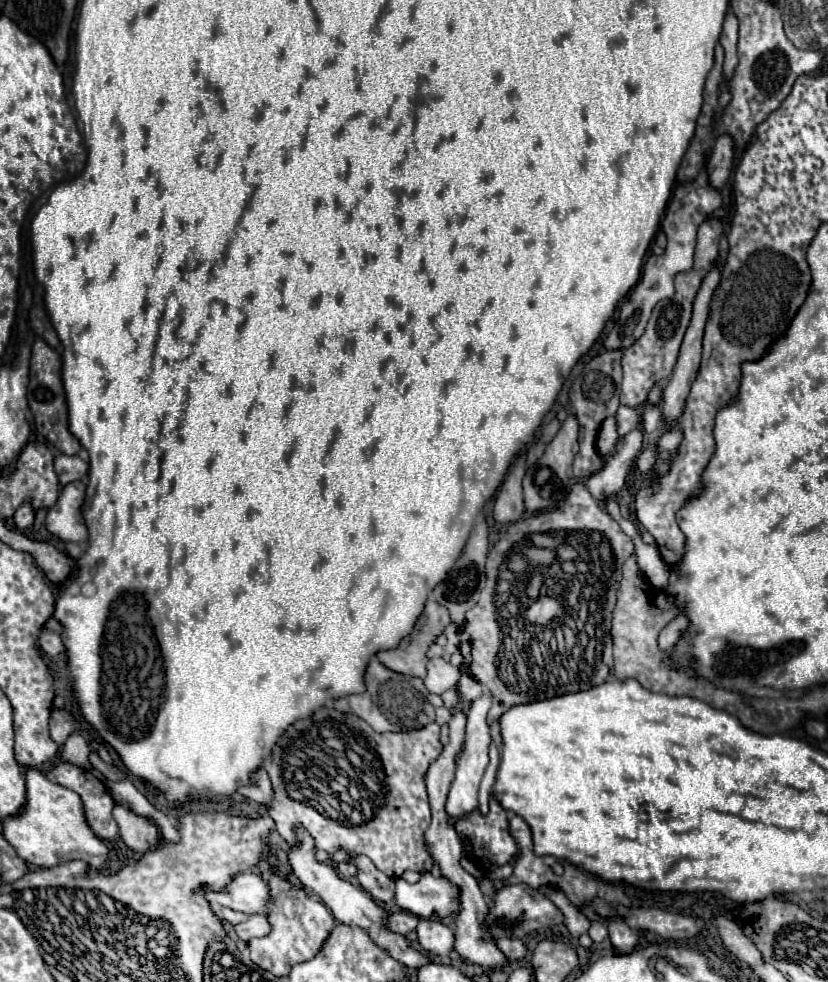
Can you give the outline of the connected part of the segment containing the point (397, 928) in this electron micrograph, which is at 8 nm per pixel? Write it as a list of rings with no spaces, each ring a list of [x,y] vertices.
[[[389,912],[387,914],[387,926],[391,926],[391,932],[395,934],[401,934],[401,936],[409,936],[415,928],[417,928],[417,922],[419,918],[413,916],[413,914],[407,914],[407,912]]]

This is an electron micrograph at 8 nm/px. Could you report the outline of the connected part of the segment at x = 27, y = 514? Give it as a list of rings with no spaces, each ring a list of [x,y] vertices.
[[[23,504],[23,506],[19,506],[19,508],[15,510],[15,514],[13,514],[13,524],[15,524],[19,530],[25,530],[25,528],[29,528],[29,526],[33,524],[33,518],[35,518],[33,508],[31,508],[29,504]]]

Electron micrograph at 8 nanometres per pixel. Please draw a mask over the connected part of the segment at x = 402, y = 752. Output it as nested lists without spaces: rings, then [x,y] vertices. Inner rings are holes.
[[[325,706],[317,710],[311,718],[295,722],[287,730],[287,734],[277,742],[273,754],[269,756],[265,768],[275,788],[275,800],[269,814],[277,824],[279,836],[289,846],[297,846],[295,828],[301,826],[313,836],[315,850],[323,848],[329,854],[345,850],[353,858],[363,854],[371,858],[371,862],[389,878],[399,878],[405,870],[415,870],[415,872],[431,870],[433,858],[425,844],[425,830],[431,822],[431,808],[425,794],[423,776],[429,764],[441,754],[441,750],[443,746],[439,742],[439,724],[435,722],[431,722],[421,730],[399,732],[399,734],[395,732],[377,734],[365,720],[357,718],[355,714],[343,714],[331,706]],[[351,778],[357,780],[357,792],[349,790],[353,782]]]

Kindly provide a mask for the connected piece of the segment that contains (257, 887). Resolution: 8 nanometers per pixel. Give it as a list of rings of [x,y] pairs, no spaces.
[[[239,874],[229,882],[229,890],[223,890],[221,894],[207,894],[211,904],[219,904],[243,914],[267,914],[269,912],[269,886],[267,882],[255,874]]]

